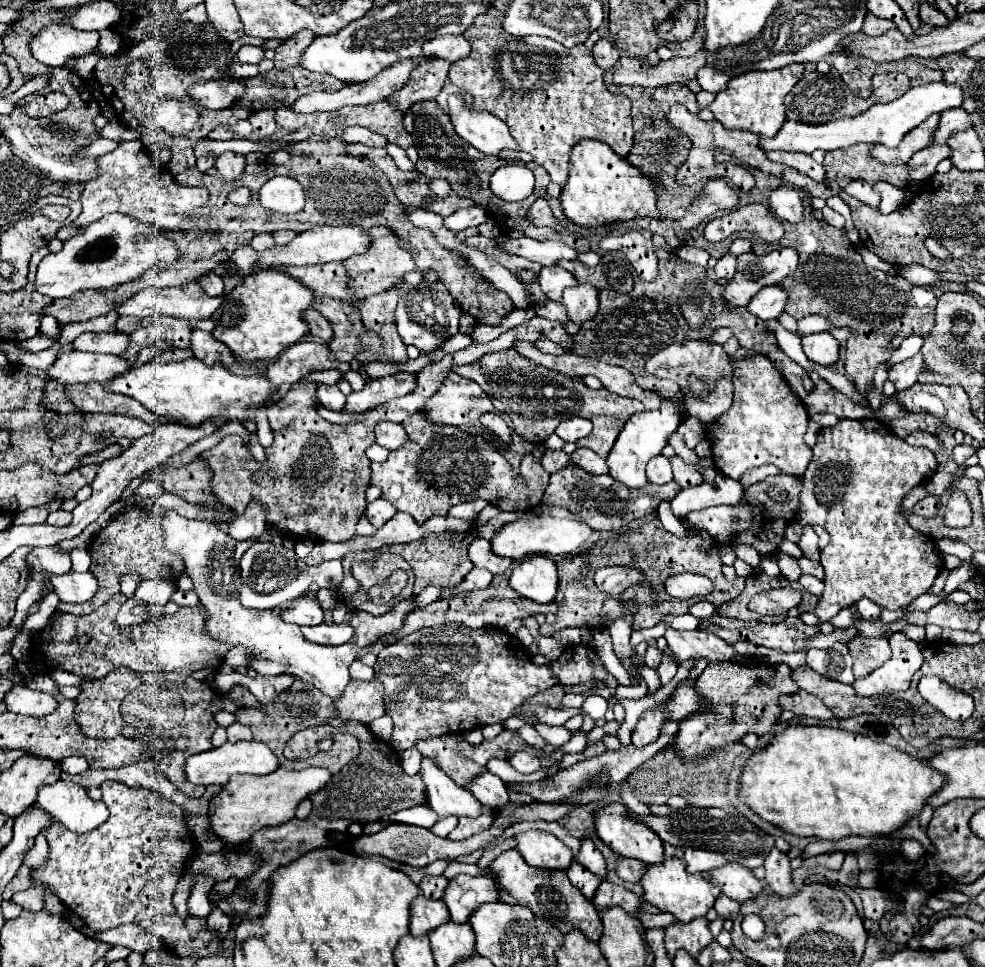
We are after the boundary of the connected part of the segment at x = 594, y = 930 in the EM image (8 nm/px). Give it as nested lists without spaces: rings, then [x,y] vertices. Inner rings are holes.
[[[518,851],[504,853],[490,865],[494,871],[496,883],[500,887],[500,901],[510,903],[510,905],[524,905],[528,909],[534,909],[534,915],[540,919],[546,919],[548,923],[556,925],[560,933],[570,933],[574,929],[582,931],[590,941],[598,943],[602,937],[602,921],[596,911],[596,907],[584,899],[584,895],[570,883],[564,871],[548,871],[548,869],[534,869],[526,865],[522,855]]]

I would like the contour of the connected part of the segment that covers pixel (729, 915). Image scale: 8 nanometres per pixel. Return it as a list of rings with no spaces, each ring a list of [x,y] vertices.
[[[720,897],[716,901],[714,909],[716,909],[718,917],[722,917],[722,919],[736,919],[738,913],[740,913],[740,905],[736,905],[736,901],[730,901],[726,897]]]

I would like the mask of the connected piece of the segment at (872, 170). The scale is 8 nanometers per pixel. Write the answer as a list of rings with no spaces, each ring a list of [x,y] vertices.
[[[854,145],[848,151],[826,153],[824,171],[826,183],[836,181],[840,189],[844,189],[850,181],[860,179],[870,185],[878,181],[892,183],[896,187],[908,185],[908,165],[882,165],[870,157],[872,145]]]

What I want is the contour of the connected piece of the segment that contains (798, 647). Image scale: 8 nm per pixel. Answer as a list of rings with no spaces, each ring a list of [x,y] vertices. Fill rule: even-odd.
[[[714,613],[712,617],[700,619],[700,623],[710,623],[706,629],[708,633],[718,635],[726,643],[734,645],[736,641],[750,641],[754,645],[762,645],[768,649],[778,651],[804,651],[804,641],[820,633],[820,629],[806,627],[800,619],[788,617],[780,623],[764,623],[764,621],[740,621],[740,619],[728,619]]]

